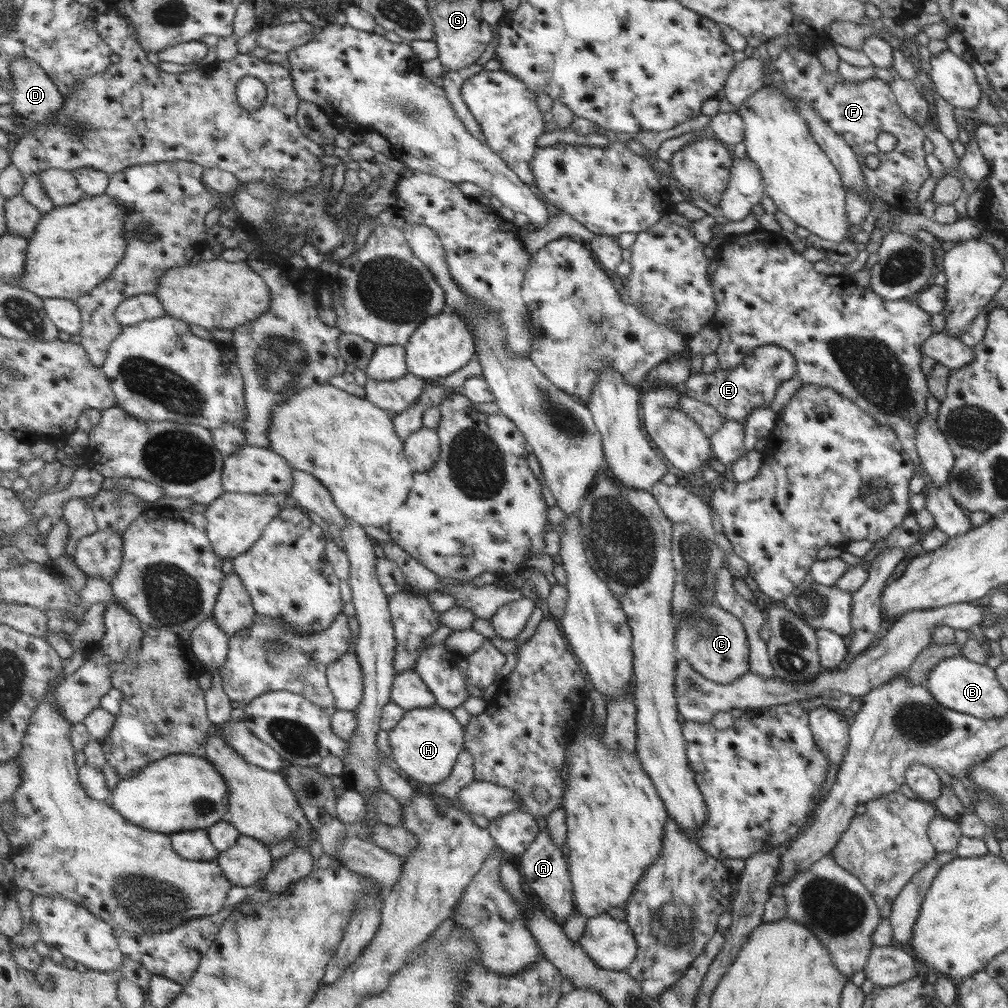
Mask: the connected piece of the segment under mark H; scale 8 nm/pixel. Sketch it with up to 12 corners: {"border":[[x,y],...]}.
{"border":[[439,705],[388,732],[391,762],[417,786],[453,772],[466,729]]}

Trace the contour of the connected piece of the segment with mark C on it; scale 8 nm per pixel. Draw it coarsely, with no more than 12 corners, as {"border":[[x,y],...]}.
{"border":[[715,602],[676,626],[679,658],[729,684],[749,672],[744,626]]}

